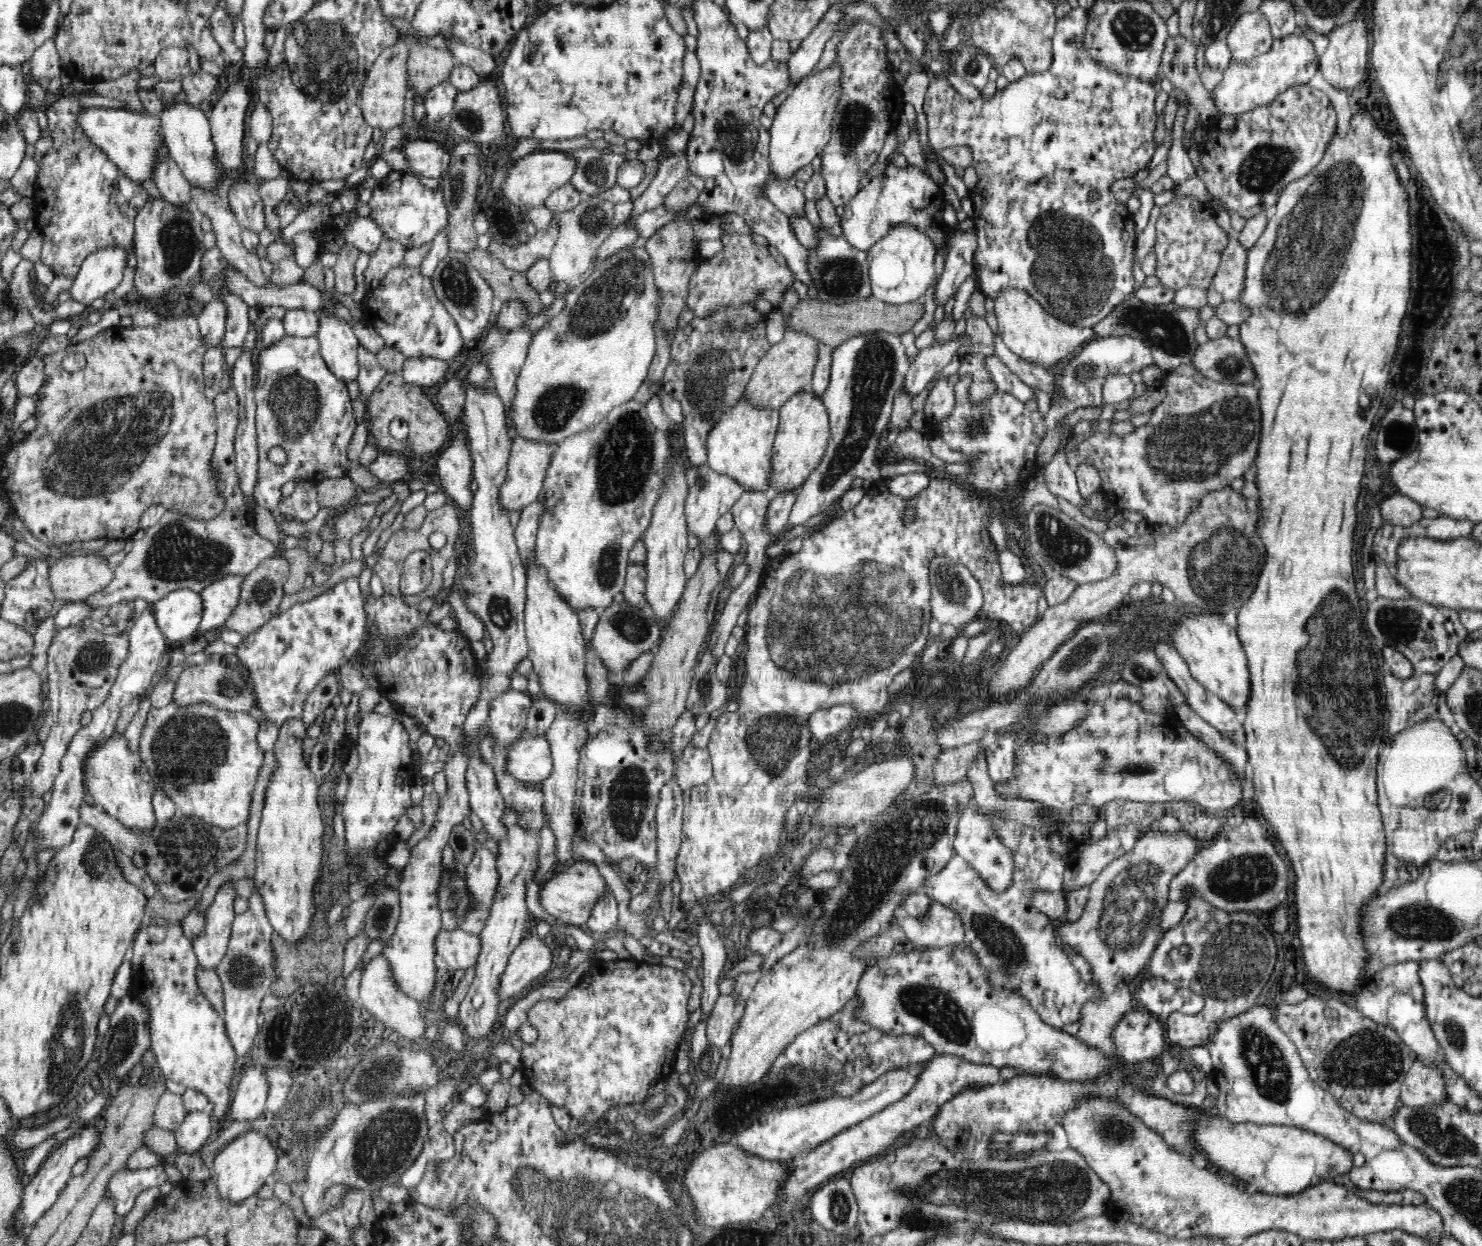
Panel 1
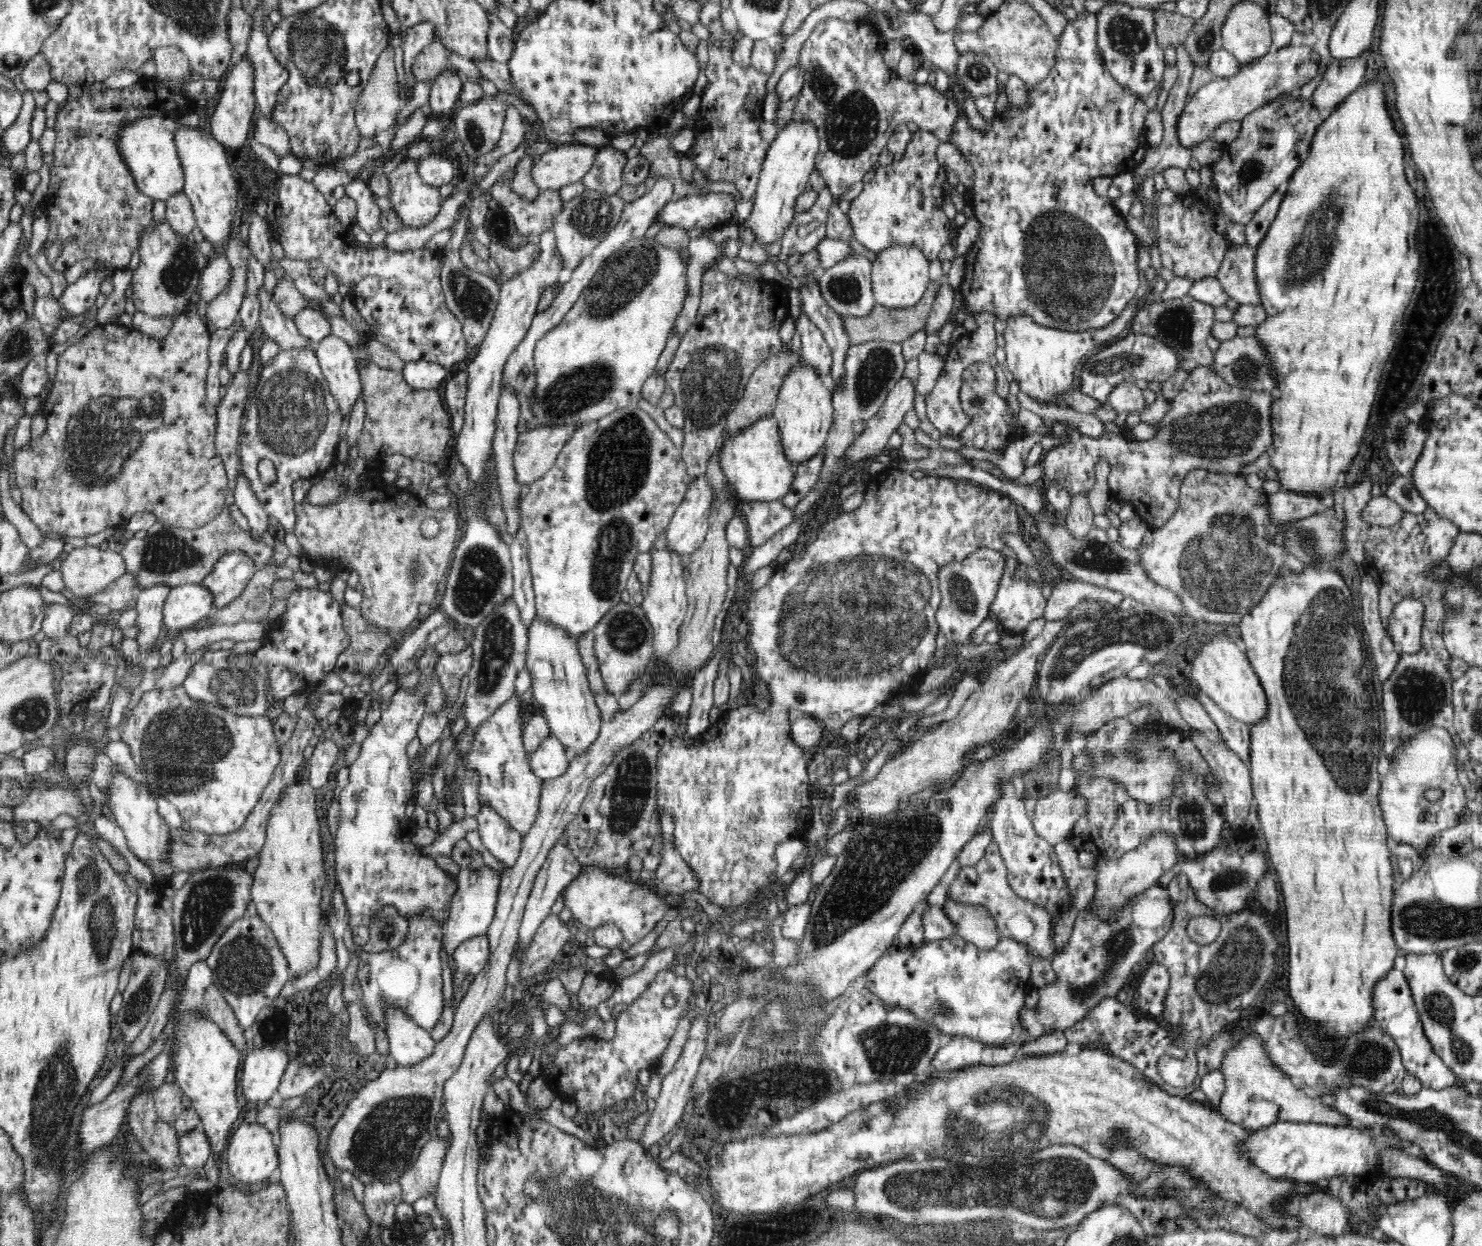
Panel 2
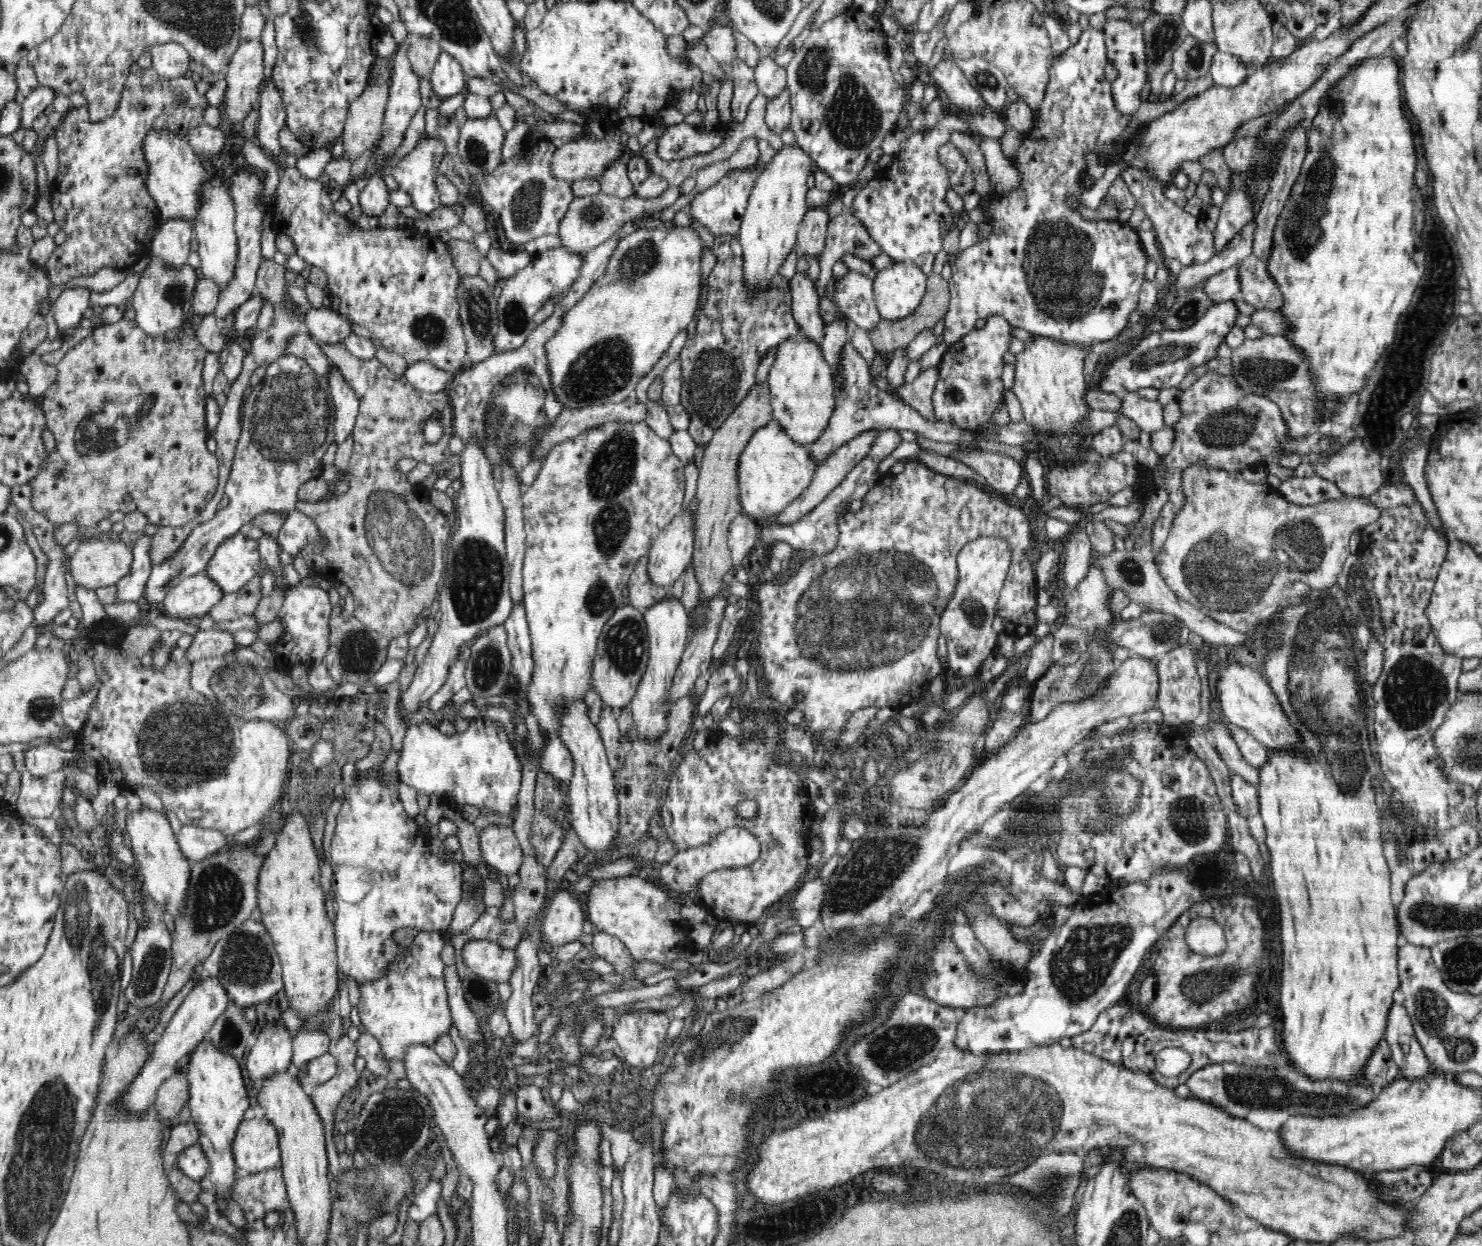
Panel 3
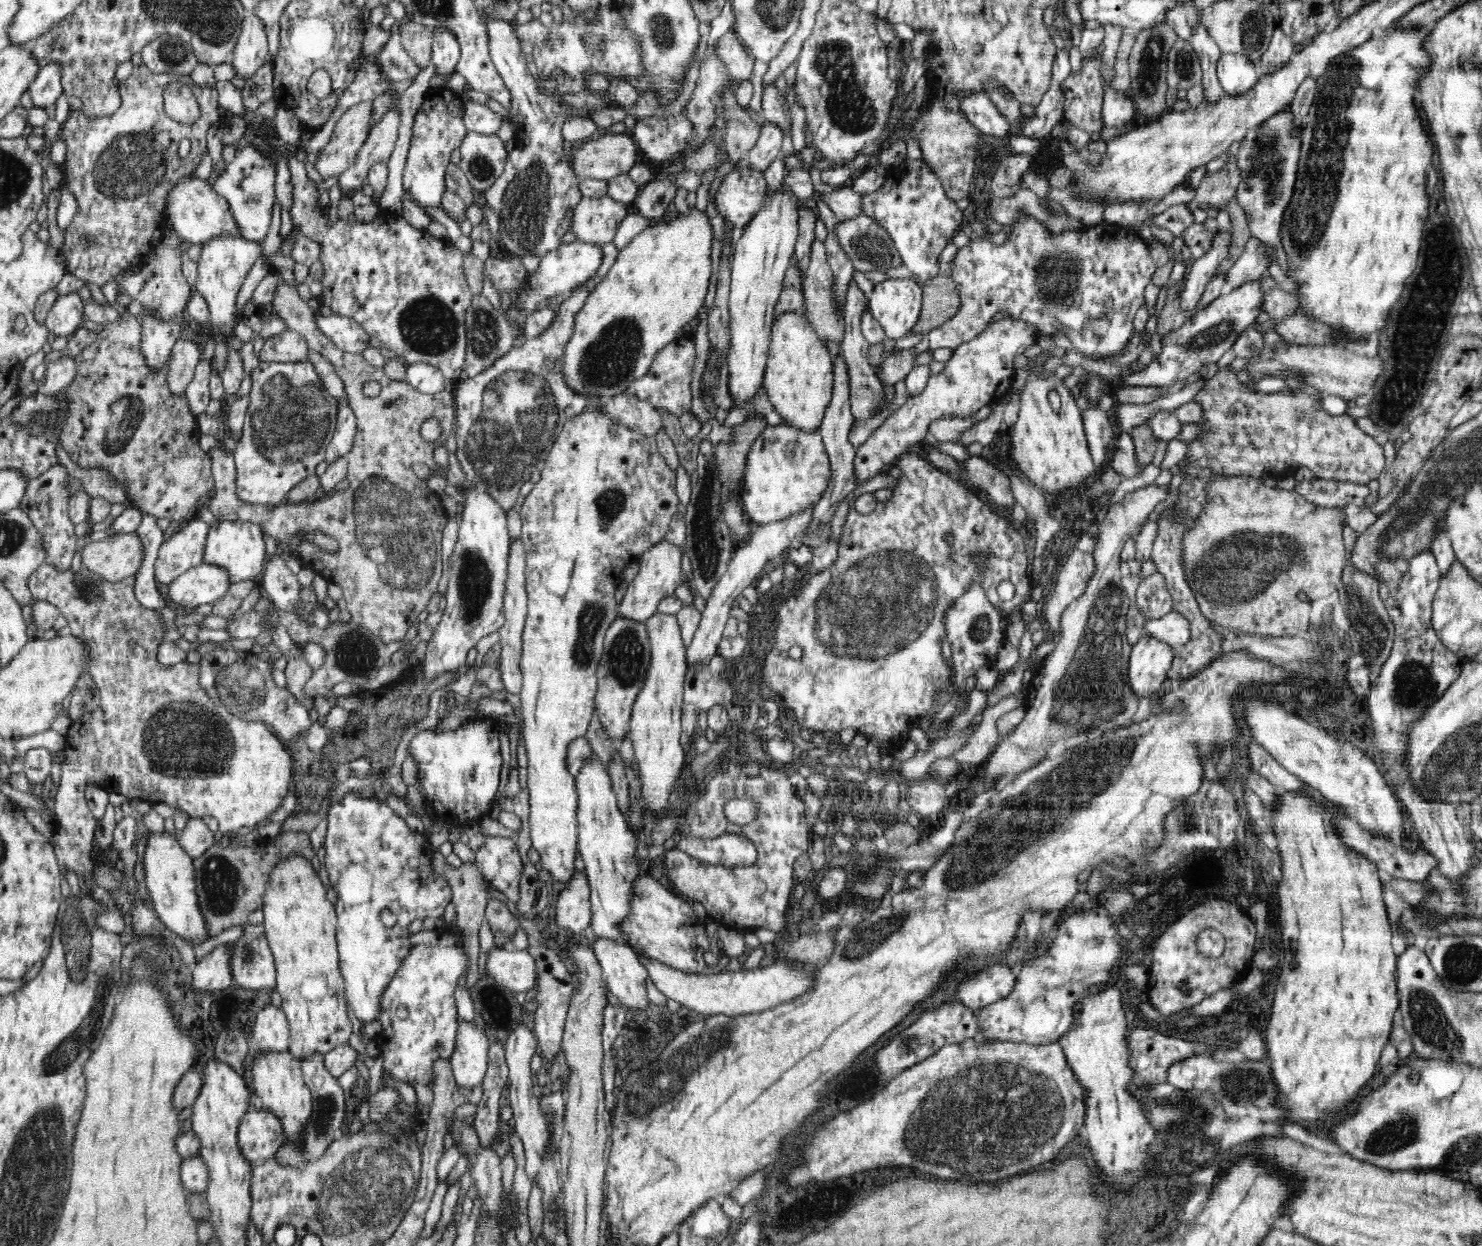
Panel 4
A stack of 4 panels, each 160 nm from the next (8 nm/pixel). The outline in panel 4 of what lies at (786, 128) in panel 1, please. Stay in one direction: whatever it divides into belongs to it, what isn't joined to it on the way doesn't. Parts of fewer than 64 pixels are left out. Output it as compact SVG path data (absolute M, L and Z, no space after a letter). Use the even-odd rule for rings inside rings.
M782 182L778 190L767 188L762 208L743 228L740 240L734 242L729 292L729 346L727 347L727 391L733 406L748 404L763 385L771 341L771 326L775 321L774 306L778 302L783 280L793 258L798 236L797 206L799 200Z

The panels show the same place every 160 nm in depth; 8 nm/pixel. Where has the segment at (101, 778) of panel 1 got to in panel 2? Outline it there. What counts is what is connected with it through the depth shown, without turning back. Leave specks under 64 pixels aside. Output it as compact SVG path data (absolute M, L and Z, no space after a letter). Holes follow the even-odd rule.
M114 774L114 780L110 786L110 802L116 818L113 819L116 825L120 826L125 834L129 849L144 863L146 863L155 878L159 882L170 878L176 870L166 861L168 846L174 835L173 831L166 824L166 821L160 816L157 809L157 797L154 793L150 794L150 788L146 784L134 784L128 776L124 774Z

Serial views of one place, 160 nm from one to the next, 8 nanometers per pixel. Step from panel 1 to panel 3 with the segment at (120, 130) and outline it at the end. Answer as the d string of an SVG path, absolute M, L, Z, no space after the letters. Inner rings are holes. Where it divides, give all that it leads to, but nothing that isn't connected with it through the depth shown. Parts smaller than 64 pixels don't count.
M150 131L144 142L144 160L148 161L145 175L146 189L157 204L159 216L164 223L174 218L194 222L197 208L197 187L208 178L208 167L192 149L188 141L180 139L172 131Z

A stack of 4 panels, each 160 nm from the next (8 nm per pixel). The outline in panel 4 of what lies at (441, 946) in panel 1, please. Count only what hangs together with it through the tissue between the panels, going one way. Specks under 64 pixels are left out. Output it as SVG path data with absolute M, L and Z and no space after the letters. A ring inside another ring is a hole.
M491 949L486 962L487 975L512 992L530 992L537 981L535 959L528 950Z

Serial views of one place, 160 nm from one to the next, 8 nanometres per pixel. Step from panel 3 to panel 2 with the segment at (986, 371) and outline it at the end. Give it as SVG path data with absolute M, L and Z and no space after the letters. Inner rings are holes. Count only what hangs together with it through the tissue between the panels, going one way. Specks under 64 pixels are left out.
M980 311L973 315L978 324L976 331L966 332L958 340L952 342L948 352L946 353L942 372L936 381L932 392L925 397L925 407L927 417L930 422L937 428L942 435L952 437L960 434L966 426L968 426L968 415L962 409L960 404L960 389L962 386L963 372L974 363L988 363L994 367L996 373L996 392L1000 398L1006 398L1010 382L1004 375L1005 366L996 361L996 330L994 322L996 316L994 313Z

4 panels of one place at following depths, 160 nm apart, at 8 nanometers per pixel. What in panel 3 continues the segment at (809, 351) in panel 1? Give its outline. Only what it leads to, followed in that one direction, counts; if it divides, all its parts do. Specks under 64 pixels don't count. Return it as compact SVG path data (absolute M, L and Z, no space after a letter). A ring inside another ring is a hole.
M768 383L754 384L742 402L736 406L730 416L715 430L712 440L705 448L697 481L696 497L698 511L696 514L695 550L693 551L693 568L699 583L700 607L693 611L689 621L689 634L693 635L703 629L708 621L708 602L716 598L716 594L724 594L722 578L728 570L733 568L732 555L727 546L730 524L734 518L743 514L740 505L740 490L737 482L737 464L742 450L752 434L768 422L774 420L771 409L771 394Z

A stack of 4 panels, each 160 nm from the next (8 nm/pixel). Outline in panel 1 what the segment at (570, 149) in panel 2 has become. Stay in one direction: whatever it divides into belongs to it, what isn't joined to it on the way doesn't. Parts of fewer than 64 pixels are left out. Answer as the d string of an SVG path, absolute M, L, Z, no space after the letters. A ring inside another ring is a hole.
M539 149L516 160L499 193L507 196L508 201L522 210L544 205L545 200L554 190L558 190L570 181L574 170L576 170L576 157L568 155L568 152Z

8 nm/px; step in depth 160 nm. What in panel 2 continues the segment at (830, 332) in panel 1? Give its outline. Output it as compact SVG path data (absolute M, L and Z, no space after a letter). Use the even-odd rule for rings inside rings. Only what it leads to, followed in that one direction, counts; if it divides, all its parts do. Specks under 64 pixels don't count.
M942 279L939 281L929 281L929 285L922 298L916 304L906 309L890 309L875 303L874 308L870 310L870 314L866 314L866 316L842 316L844 329L846 329L848 337L850 337L850 343L857 345L870 342L873 339L886 339L890 342L898 343L908 340L912 334L925 327L926 319L929 317L932 304L934 304L934 298L938 294L938 288L940 288L941 282Z

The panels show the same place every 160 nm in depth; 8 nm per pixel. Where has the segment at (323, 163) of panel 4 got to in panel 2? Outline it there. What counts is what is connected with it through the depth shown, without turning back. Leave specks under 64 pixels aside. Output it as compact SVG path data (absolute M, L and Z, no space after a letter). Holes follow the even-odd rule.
M388 46L378 58L366 86L361 90L358 102L355 104L356 127L362 138L375 138L379 133L395 124L400 106L404 104L403 93L398 83L398 72L395 66L394 47Z

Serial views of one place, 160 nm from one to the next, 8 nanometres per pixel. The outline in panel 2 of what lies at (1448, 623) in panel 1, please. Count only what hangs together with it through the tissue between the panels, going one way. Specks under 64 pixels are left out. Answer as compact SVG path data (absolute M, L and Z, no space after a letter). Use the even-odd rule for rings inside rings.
M1405 599L1383 622L1382 628L1400 653L1416 654L1423 648L1422 626L1426 621L1426 609L1418 600Z

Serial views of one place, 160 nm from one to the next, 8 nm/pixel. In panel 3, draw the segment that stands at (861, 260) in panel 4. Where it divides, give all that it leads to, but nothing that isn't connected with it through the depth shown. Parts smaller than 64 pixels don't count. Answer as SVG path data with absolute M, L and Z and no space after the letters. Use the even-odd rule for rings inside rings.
M844 210L829 220L824 250L816 259L818 266L822 266L822 278L828 282L834 264L841 261L842 256L854 254L869 264L880 252L880 245L872 241L860 220Z

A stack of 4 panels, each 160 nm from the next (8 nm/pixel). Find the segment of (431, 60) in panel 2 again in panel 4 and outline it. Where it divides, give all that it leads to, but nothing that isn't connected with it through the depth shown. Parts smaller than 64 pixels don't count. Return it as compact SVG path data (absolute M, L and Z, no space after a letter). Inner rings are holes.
M407 19L399 24L401 44L404 50L422 70L431 64L433 30Z

